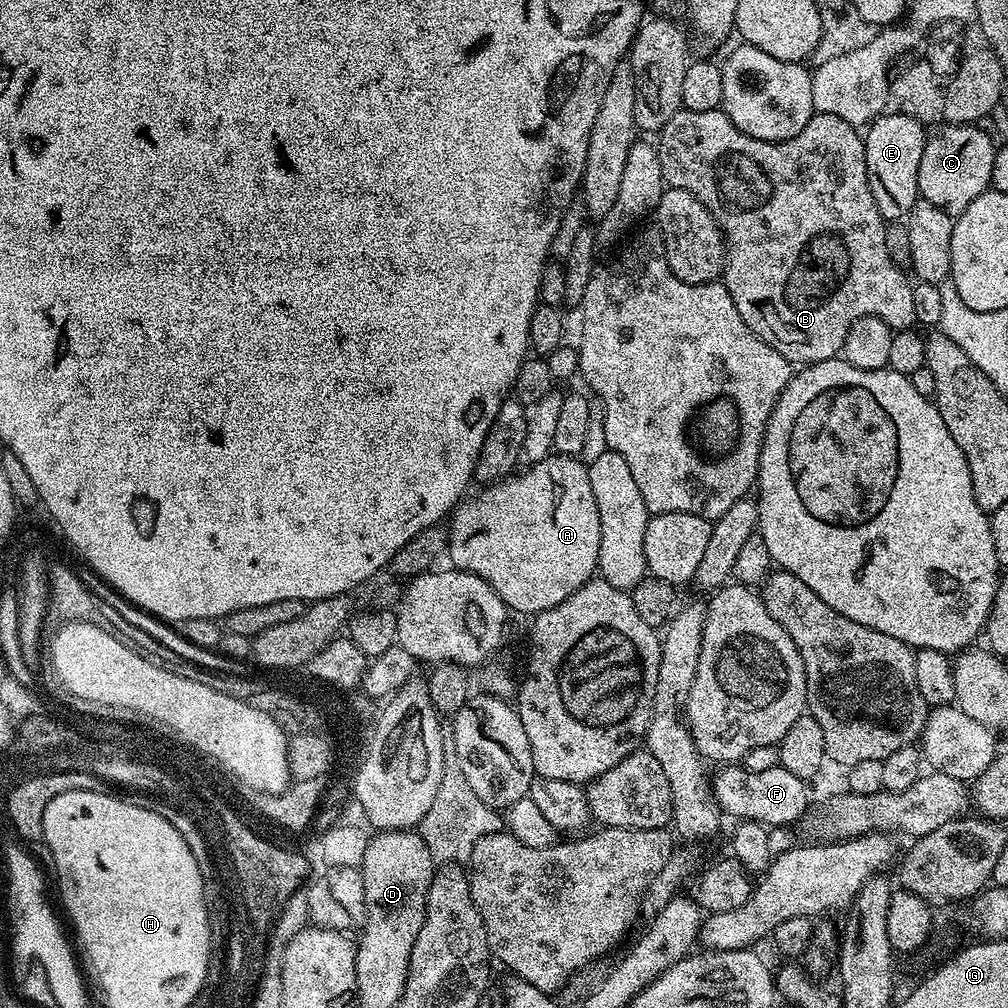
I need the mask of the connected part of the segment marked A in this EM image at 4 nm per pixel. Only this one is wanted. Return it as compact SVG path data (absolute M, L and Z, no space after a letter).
M551 454L528 466L525 472L517 471L487 485L473 500L457 504L450 516L452 525L447 525L446 531L448 544L536 544L536 550L528 554L474 554L474 558L470 556L468 572L485 580L513 613L539 614L570 598L574 590L597 575L600 523L588 469L577 457Z

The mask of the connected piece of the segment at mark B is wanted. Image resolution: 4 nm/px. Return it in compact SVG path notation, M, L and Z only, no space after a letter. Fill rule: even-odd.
M684 108L676 112L674 118L670 118L670 122L666 122L666 126L660 129L658 151L665 185L670 188L686 189L715 216L724 234L726 245L722 283L726 286L730 298L734 298L734 306L738 306L738 314L742 314L742 322L746 322L746 326L750 326L750 330L758 338L762 338L762 342L774 346L778 354L782 354L790 362L795 362L800 366L817 364L823 360L835 360L844 351L846 334L850 326L862 316L882 318L882 322L886 322L894 330L908 330L916 324L914 298L912 297L913 281L909 279L901 265L892 261L890 250L886 250L886 234L884 233L886 221L874 202L874 194L870 194L864 136L856 126L843 121L835 114L817 112L810 118L810 122L806 122L806 126L802 126L802 130L794 138L778 141L759 140L738 130L734 122L730 122L728 115L720 108L701 112Z

